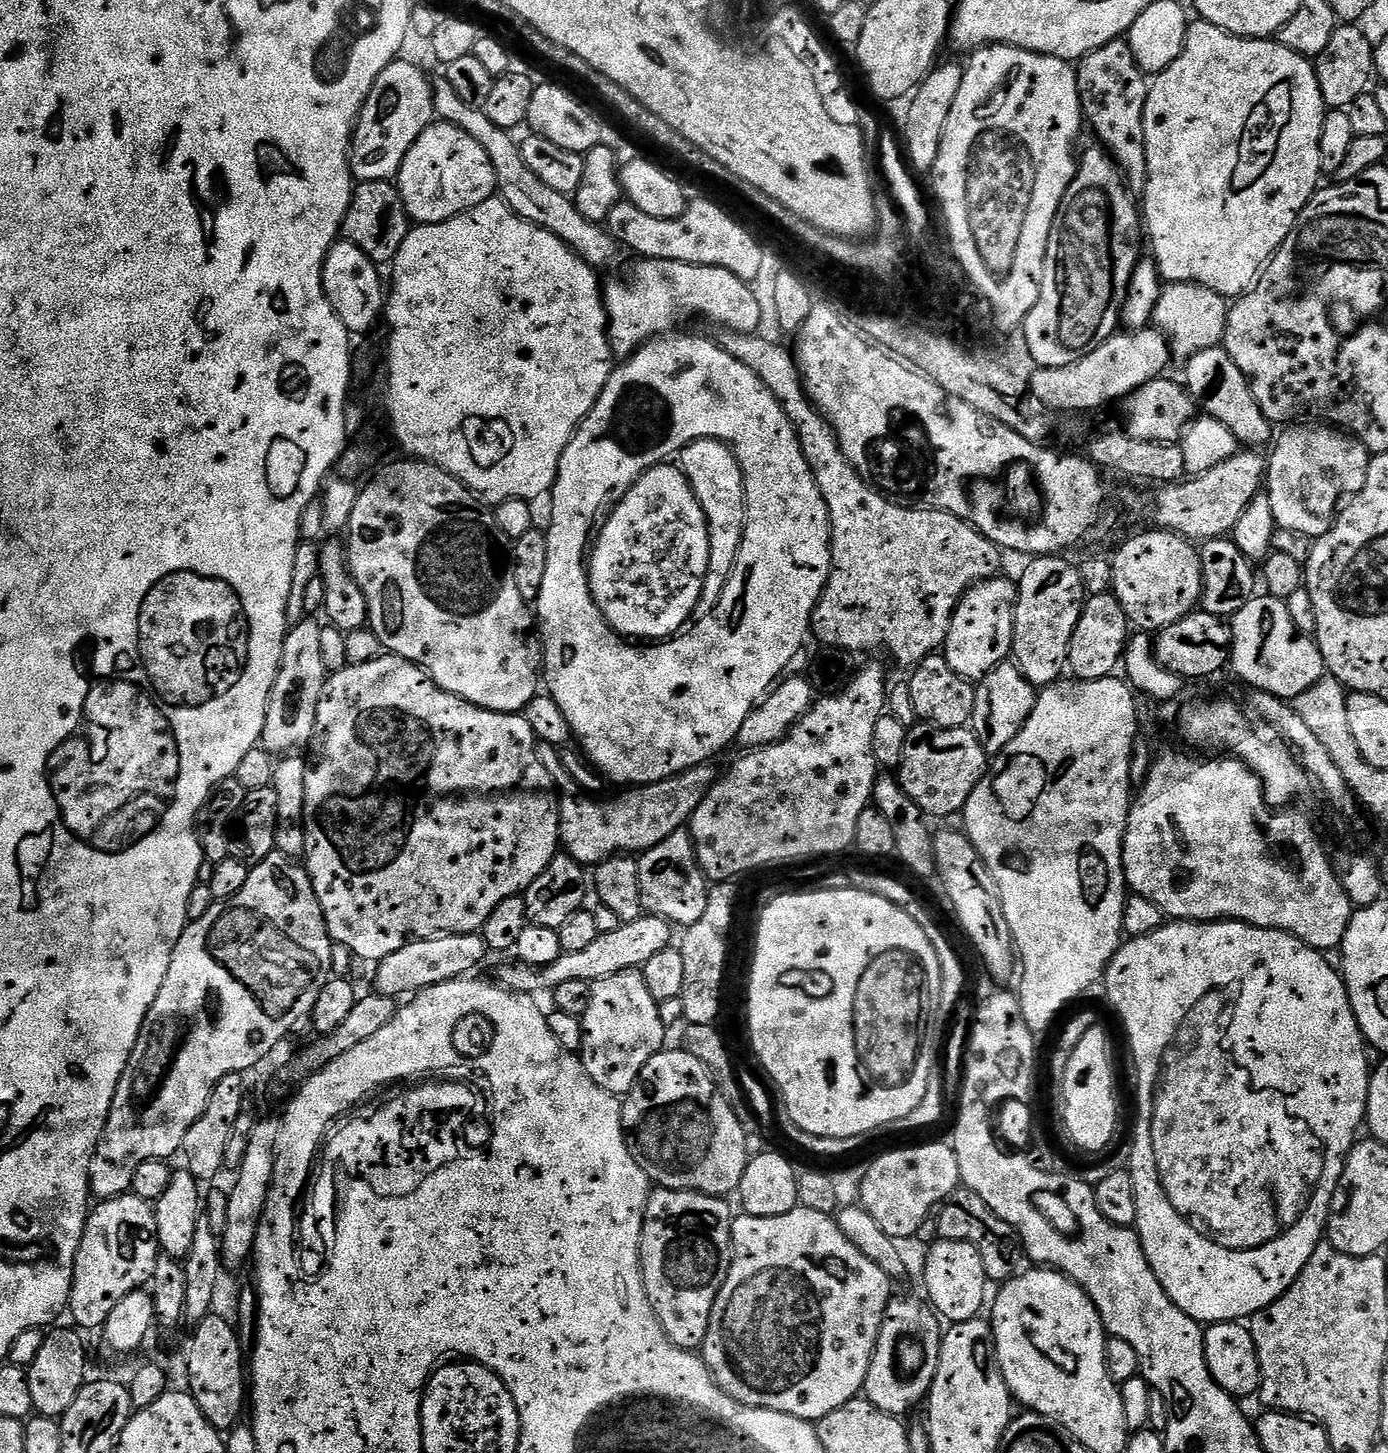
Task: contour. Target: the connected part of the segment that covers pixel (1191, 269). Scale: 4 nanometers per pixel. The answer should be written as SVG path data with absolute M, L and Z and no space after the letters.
M1189 23L1182 54L1178 54L1174 63L1151 81L1148 89L1144 111L1148 181L1142 193L1142 220L1150 244L1152 240L1151 255L1165 281L1173 284L1201 284L1225 298L1239 298L1256 285L1268 261L1276 255L1276 251L1284 245L1284 239L1296 227L1300 211L1318 190L1321 183L1319 180L1322 179L1320 139L1326 105L1318 86L1316 69L1309 57L1294 54L1294 50L1286 50L1286 46L1272 38L1249 40L1243 36L1231 36L1213 24L1199 23Z

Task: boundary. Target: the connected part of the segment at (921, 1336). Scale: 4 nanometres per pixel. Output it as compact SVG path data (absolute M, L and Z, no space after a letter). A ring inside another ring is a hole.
M923 1299L920 1300L889 1300L862 1389L863 1399L897 1418L907 1417L911 1408L919 1404L921 1407L927 1401L934 1374L938 1370L942 1320Z

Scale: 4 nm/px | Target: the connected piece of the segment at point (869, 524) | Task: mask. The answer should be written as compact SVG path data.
M717 327L713 332L716 333L711 333L711 340L726 350L730 358L738 358L742 366L754 370L770 394L778 398L778 406L782 406L782 414L786 414L794 426L802 454L828 507L828 517L832 523L832 569L812 615L811 635L817 636L828 650L849 654L885 652L900 664L921 664L927 656L943 649L954 610L968 589L983 580L993 579L999 573L996 571L1000 568L1001 549L991 544L977 528L965 520L959 520L954 514L927 506L905 506L885 496L859 476L846 454L842 454L842 446L830 422L809 398L796 357L789 349L787 352L778 341L767 340L761 334L735 332L722 327Z

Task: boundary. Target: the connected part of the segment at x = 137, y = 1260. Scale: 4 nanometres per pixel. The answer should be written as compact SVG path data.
M125 1194L97 1205L91 1209L78 1246L72 1293L68 1299L71 1323L80 1330L103 1329L106 1318L110 1318L110 1310L114 1310L126 1294L141 1291L151 1281L154 1266L162 1255L156 1233L156 1214L149 1201Z

